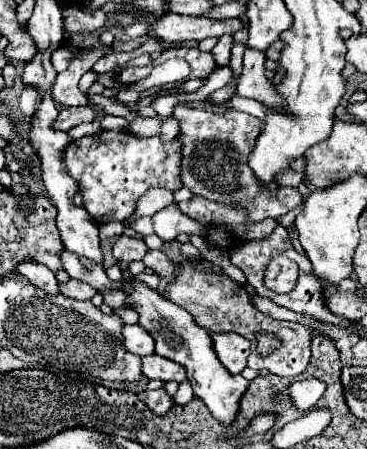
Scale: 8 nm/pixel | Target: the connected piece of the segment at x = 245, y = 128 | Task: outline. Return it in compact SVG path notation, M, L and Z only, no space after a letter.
M176 107L174 115L180 119L180 139L182 139L182 183L194 195L202 195L210 201L224 205L242 203L248 211L248 221L262 221L266 217L278 219L288 211L302 205L302 193L294 187L282 187L278 195L262 195L262 187L252 183L252 171L246 163L250 147L258 131L262 131L262 121L248 113L238 113L230 109L226 115L212 115L202 109Z

